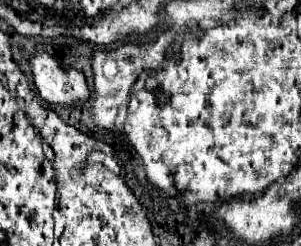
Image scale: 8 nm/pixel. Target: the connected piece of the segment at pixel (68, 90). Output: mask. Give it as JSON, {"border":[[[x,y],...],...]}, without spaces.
{"border":[[[44,51],[30,59],[30,67],[34,73],[36,89],[44,101],[68,107],[90,99],[90,89],[82,71],[62,65],[58,59]]]}

